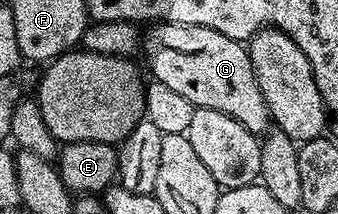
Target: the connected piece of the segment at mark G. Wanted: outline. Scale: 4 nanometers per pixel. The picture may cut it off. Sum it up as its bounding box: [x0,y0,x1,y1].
[142,22,269,136]

